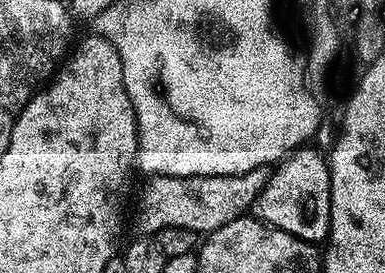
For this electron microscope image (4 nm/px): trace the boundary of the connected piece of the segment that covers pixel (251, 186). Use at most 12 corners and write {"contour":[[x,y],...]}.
{"contour":[[270,166],[238,177],[150,176],[145,235],[198,235],[252,210]]}

